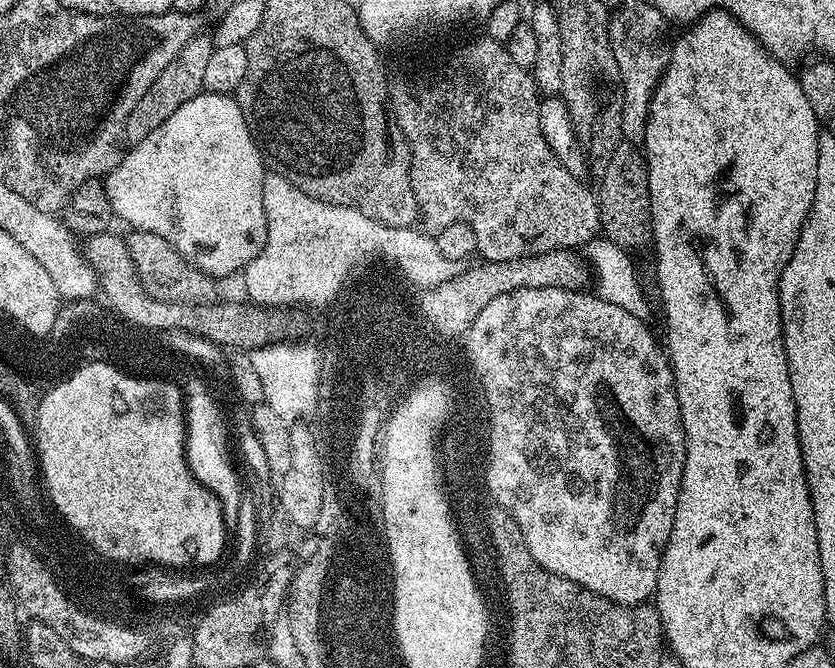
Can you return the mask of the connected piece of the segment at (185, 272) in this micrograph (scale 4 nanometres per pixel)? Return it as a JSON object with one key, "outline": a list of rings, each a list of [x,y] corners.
{"outline":[[[132,230],[127,233],[126,243],[130,250],[130,258],[134,258],[134,268],[138,270],[142,286],[154,298],[162,302],[187,304],[212,304],[218,299],[217,281],[200,268],[194,267],[177,248],[166,242],[166,238],[158,238],[158,234]]]}

